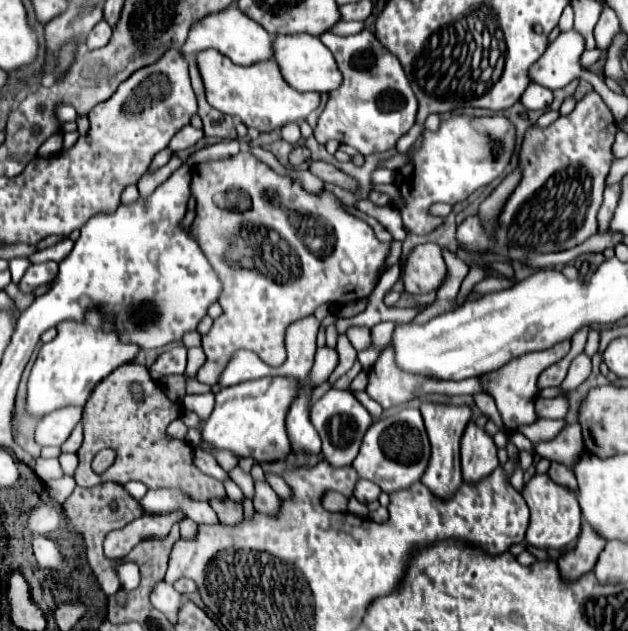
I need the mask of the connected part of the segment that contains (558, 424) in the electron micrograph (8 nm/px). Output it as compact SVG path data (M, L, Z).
M543 419L531 425L522 425L518 431L525 435L533 444L541 440L551 440L564 428L564 419Z

